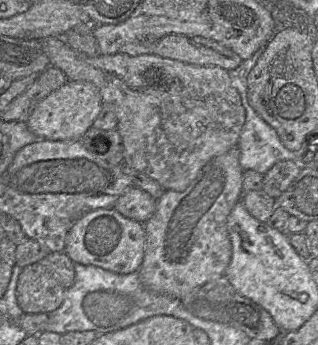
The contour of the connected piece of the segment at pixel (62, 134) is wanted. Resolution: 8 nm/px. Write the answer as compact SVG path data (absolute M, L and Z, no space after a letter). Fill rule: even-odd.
M68 81L35 106L26 124L28 129L39 139L79 140L92 125L102 105L102 98L92 83Z

